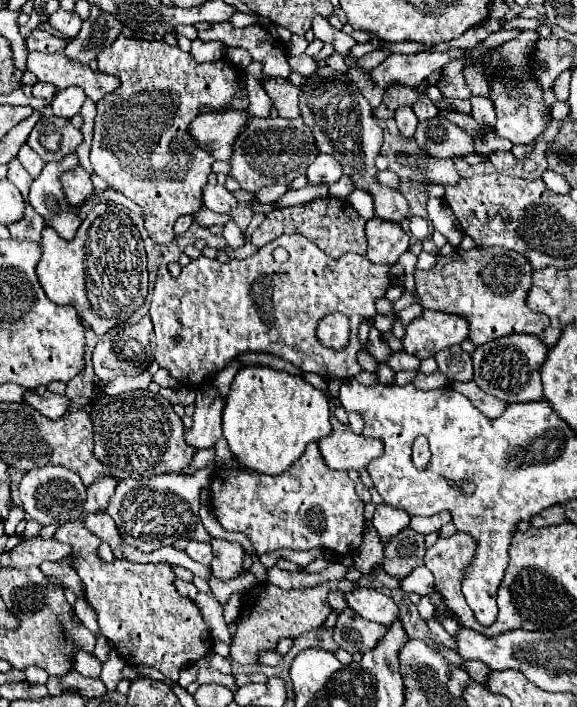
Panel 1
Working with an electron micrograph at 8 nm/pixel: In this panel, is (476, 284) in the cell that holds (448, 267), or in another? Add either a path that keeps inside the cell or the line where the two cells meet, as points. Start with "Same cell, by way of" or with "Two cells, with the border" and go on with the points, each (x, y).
Same cell, by way of (466, 269)

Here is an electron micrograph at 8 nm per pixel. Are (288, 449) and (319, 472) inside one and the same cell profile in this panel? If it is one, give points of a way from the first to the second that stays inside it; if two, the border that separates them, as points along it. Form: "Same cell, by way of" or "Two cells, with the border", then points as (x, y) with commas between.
Two cells, with the border (252, 471), (272, 476), (281, 474), (289, 470), (290, 466), (293, 466), (294, 462), (297, 462), (305, 454), (307, 445), (318, 441)

